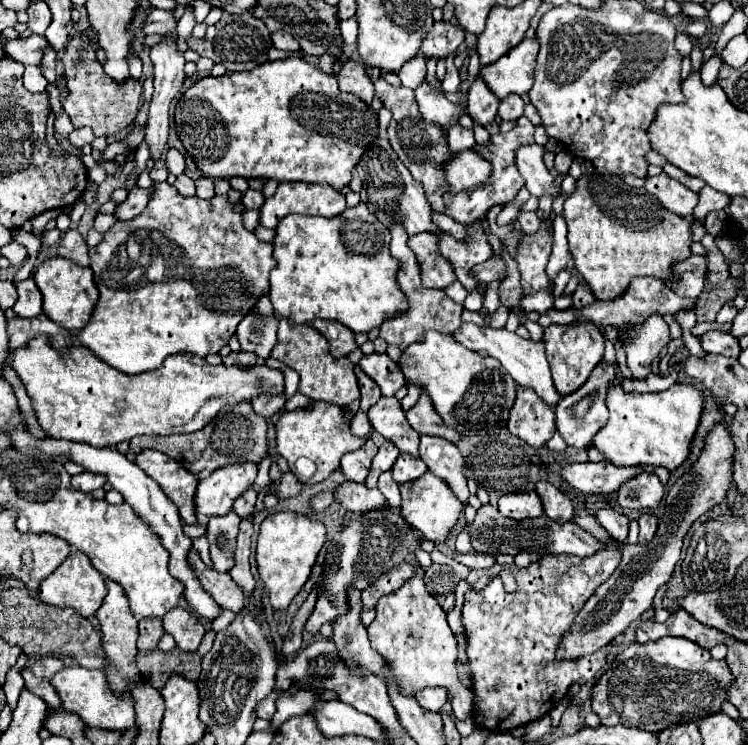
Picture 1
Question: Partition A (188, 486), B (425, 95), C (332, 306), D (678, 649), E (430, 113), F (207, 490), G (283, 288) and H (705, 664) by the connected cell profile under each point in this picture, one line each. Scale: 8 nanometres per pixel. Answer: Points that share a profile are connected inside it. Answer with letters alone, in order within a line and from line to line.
A
B E
C G
D H
F

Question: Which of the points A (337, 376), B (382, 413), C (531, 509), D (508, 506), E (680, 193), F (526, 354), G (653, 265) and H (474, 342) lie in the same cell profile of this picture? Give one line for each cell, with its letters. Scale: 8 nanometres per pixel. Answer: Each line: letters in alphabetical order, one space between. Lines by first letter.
A
B
C D
E
F H
G

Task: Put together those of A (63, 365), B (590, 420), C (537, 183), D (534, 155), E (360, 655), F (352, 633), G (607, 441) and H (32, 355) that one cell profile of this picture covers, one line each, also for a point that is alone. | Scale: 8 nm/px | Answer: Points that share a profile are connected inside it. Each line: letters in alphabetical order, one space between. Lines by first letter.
A H
B
C D
E F
G

